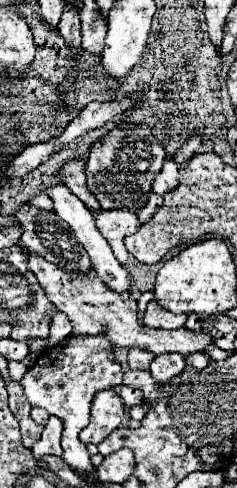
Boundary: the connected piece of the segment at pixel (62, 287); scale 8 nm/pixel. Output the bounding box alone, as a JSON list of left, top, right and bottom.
[22,246,212,354]

